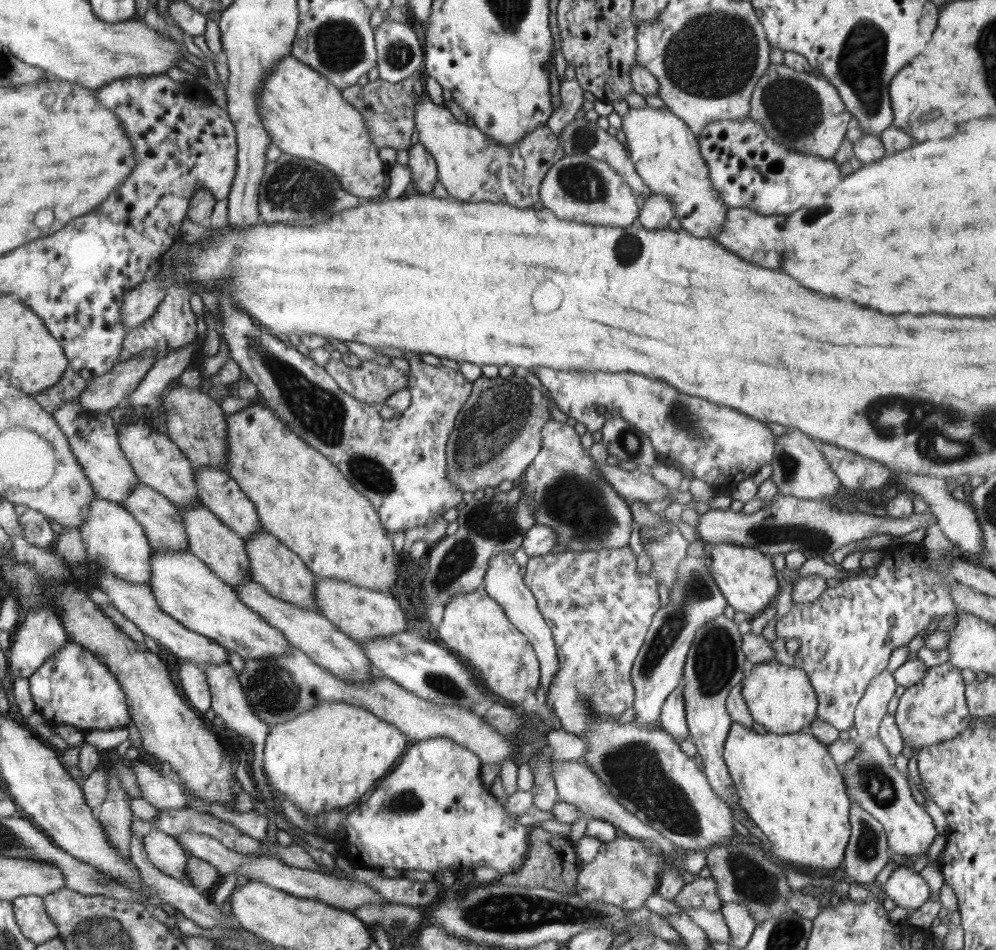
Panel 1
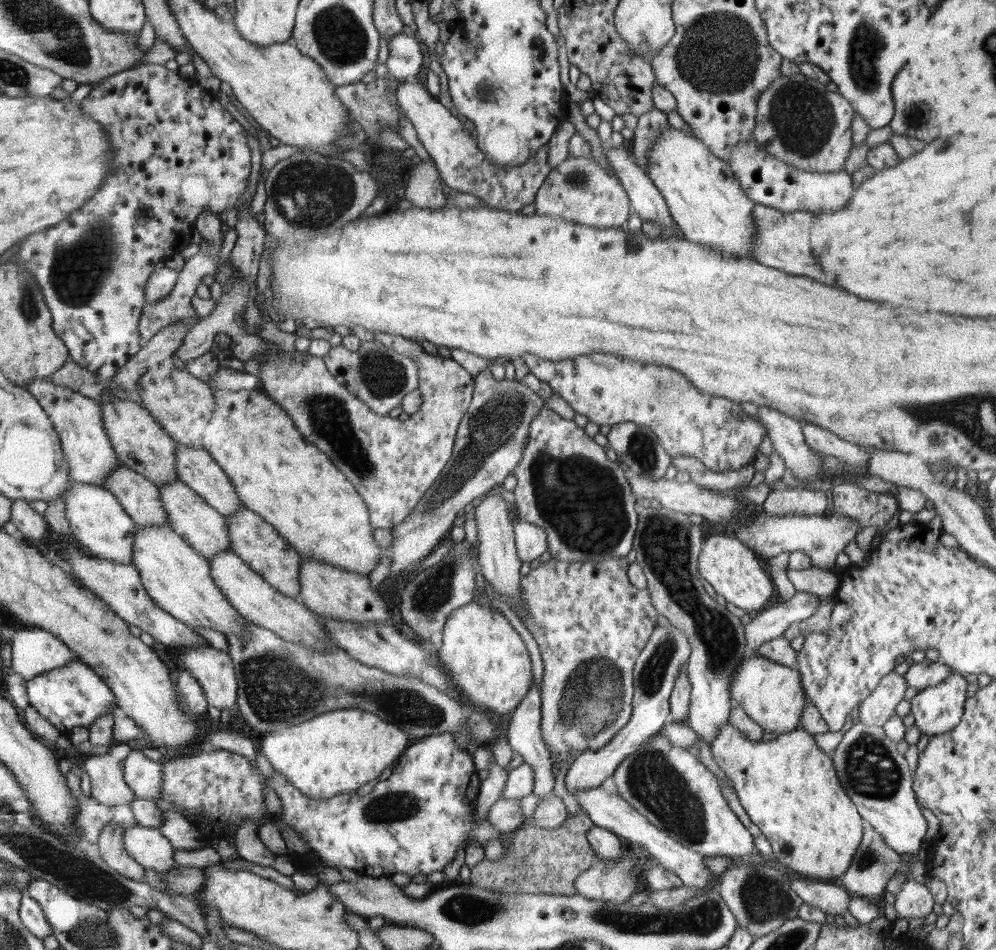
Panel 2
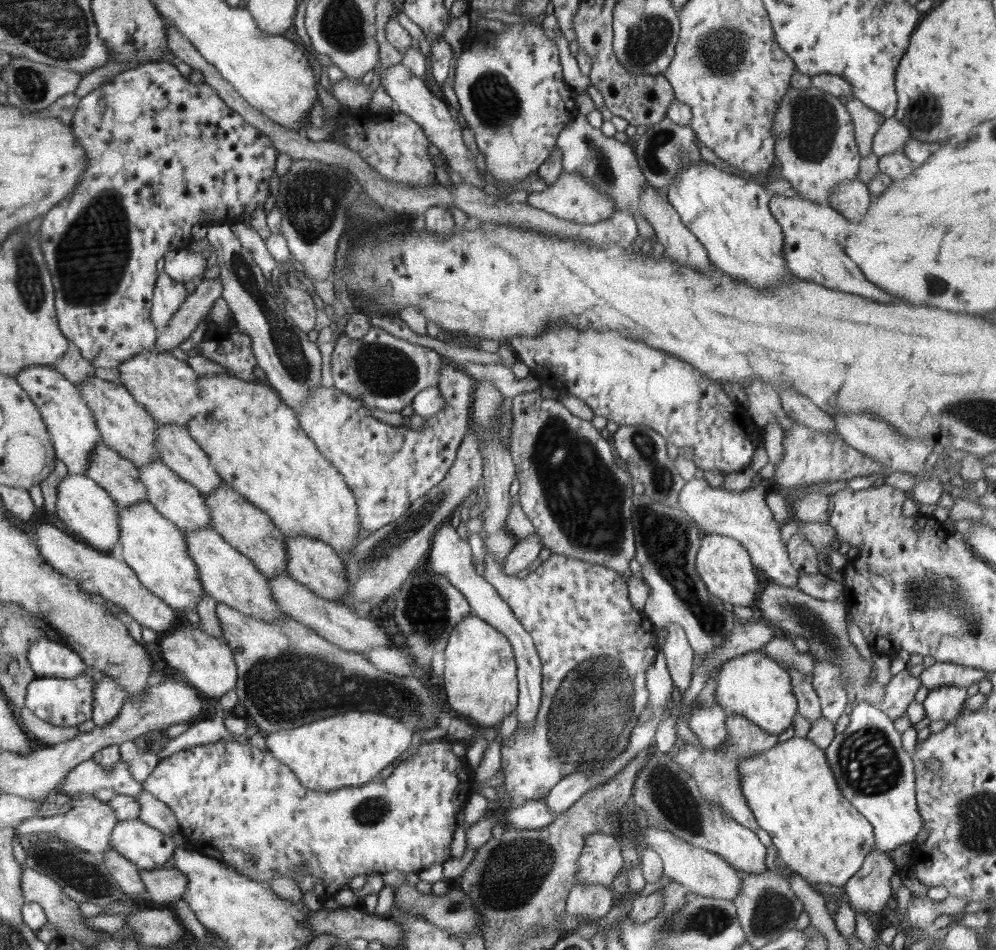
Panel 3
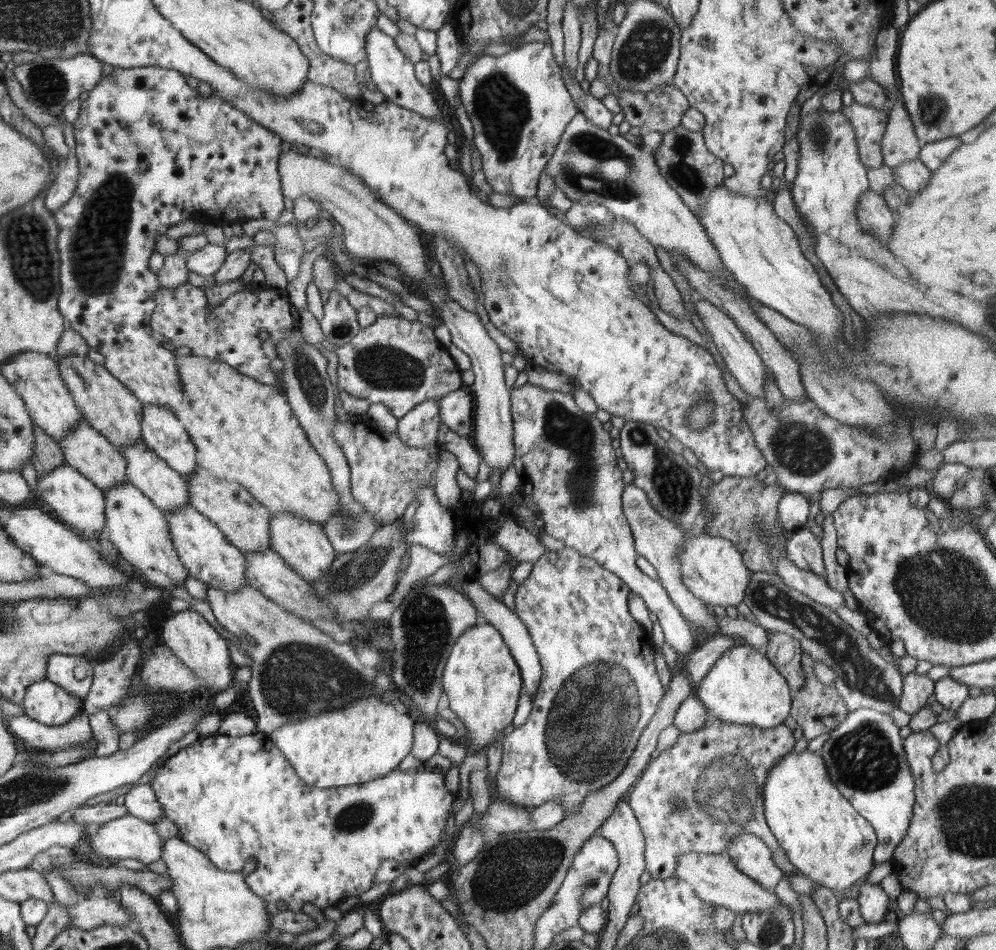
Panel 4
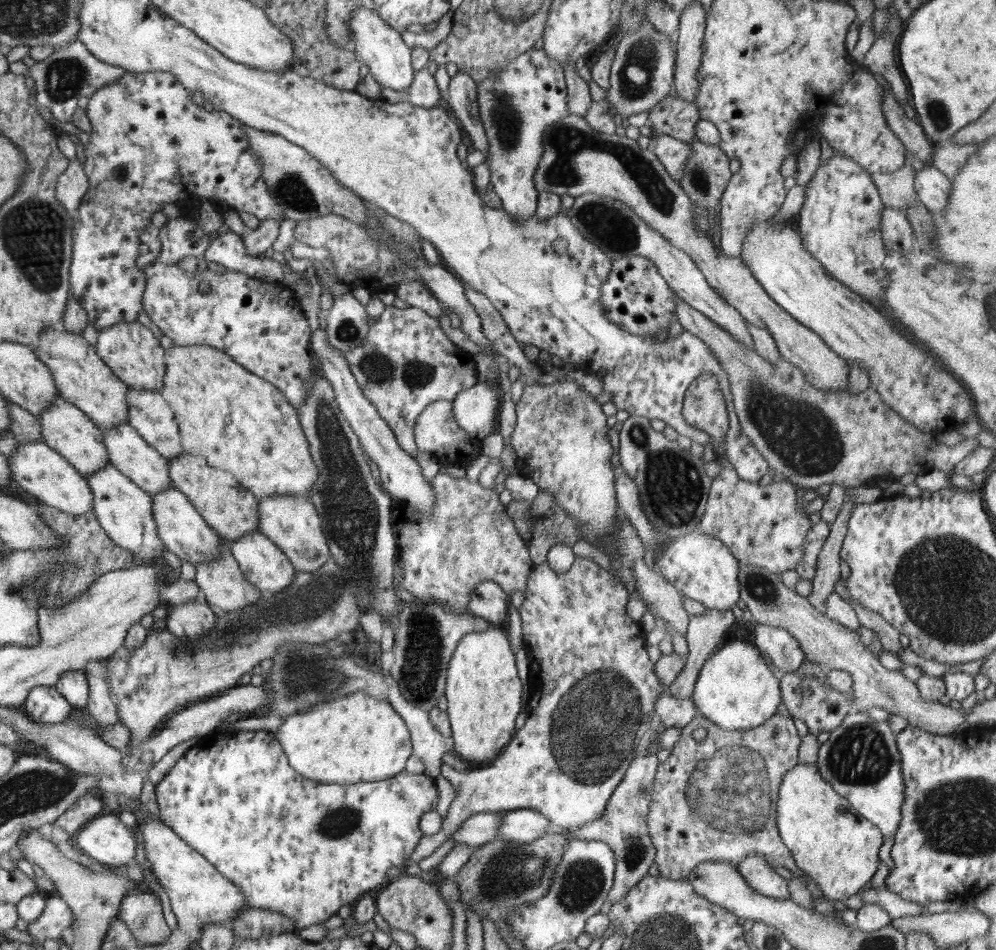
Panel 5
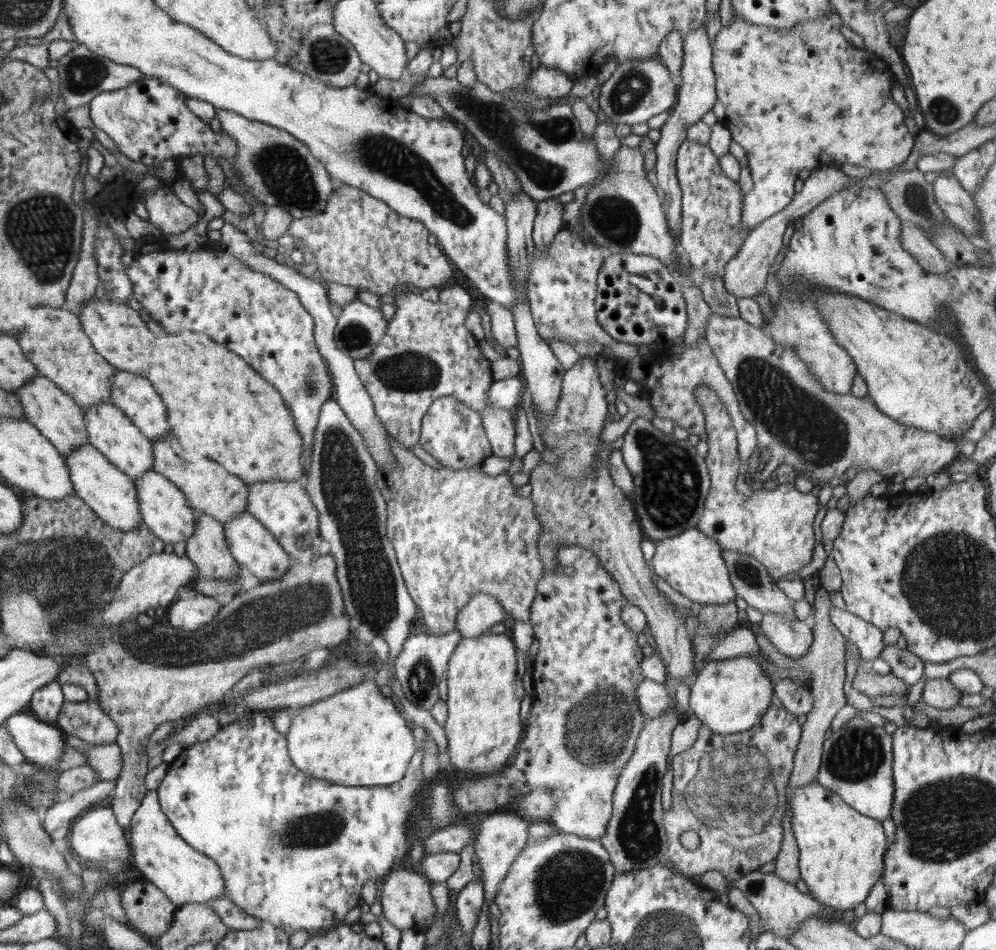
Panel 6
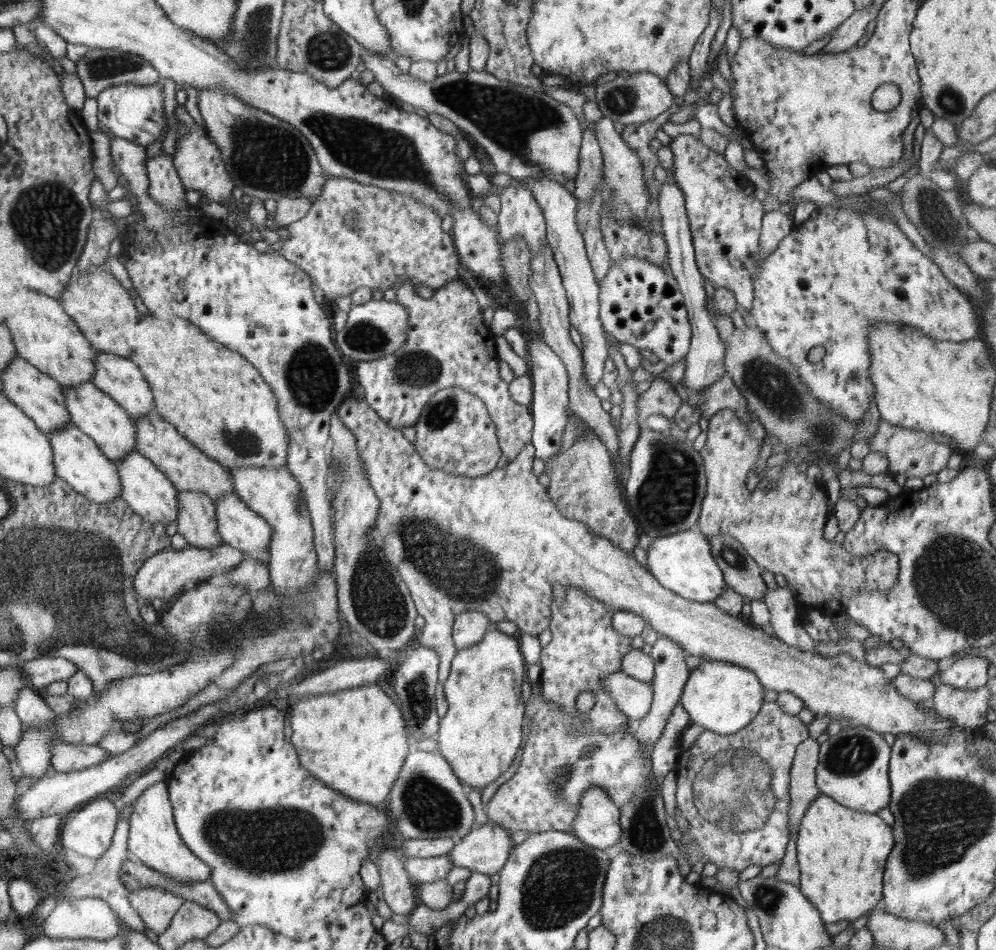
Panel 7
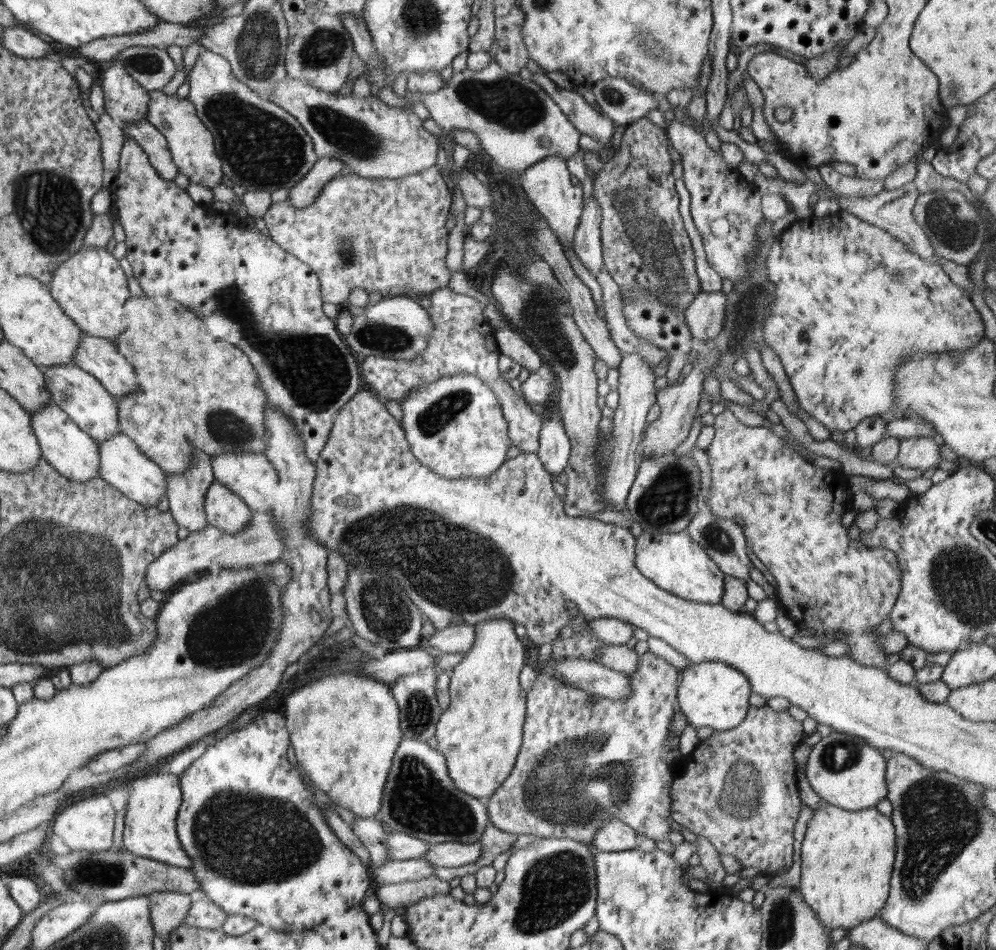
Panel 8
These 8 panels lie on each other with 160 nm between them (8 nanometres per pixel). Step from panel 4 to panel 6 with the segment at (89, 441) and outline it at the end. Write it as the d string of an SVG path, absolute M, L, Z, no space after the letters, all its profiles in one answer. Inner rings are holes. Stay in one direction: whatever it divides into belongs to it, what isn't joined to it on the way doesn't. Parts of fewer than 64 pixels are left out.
M36 375L31 381L23 384L16 392L22 405L25 418L38 428L58 448L68 456L74 449L88 443L84 409L76 401L57 387L48 377Z

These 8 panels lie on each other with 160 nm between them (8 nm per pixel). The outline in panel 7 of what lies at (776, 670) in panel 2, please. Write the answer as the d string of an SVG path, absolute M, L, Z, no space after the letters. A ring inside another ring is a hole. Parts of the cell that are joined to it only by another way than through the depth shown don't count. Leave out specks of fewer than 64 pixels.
M704 661L693 669L684 685L681 704L692 723L718 735L733 735L758 714L764 704L763 686L755 672L723 661Z

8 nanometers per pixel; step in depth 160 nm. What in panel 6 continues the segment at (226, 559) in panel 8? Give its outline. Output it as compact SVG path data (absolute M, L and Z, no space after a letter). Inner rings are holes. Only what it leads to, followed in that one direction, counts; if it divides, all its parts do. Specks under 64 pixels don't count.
M156 554L151 555L142 563L138 563L130 572L126 572L122 577L121 583L116 589L115 598L109 602L106 607L102 620L106 624L117 627L118 623L124 623L125 620L134 620L138 615L146 613L148 608L158 608L158 606L168 606L176 600L178 588L186 586L197 579L197 566L187 555L178 556L178 554Z

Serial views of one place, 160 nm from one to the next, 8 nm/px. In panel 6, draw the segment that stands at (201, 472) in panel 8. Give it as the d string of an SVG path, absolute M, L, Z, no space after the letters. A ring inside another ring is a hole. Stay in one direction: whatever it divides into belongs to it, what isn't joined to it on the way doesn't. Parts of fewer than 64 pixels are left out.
M197 513L196 534L186 542L186 555L197 566L197 578L236 580L240 567L230 553L224 525L212 516Z

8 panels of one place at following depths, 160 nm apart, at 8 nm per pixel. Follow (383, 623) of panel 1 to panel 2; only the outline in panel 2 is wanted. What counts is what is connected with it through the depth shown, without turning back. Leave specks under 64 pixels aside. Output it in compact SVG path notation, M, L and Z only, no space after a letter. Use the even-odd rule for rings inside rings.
M304 559L301 562L301 586L300 600L320 616L355 623L390 623L386 603L380 598L380 593L371 588L367 576L344 571L323 560Z

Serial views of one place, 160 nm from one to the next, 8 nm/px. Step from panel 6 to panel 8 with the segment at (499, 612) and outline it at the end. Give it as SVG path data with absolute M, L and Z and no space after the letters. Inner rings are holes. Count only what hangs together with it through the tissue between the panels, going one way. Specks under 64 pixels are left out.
M452 624L426 637L425 642L447 654L466 654L475 642L475 625Z

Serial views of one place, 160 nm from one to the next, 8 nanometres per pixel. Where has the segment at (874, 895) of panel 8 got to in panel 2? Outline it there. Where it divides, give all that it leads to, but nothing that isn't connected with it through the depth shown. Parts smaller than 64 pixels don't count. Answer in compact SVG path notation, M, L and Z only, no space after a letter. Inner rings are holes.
M728 722L718 729L718 734L709 745L716 764L731 780L749 819L759 826L761 833L770 842L772 857L798 874L839 880L848 870L862 842L864 820L842 788L832 757L818 746L813 734L794 730L764 742L750 740Z

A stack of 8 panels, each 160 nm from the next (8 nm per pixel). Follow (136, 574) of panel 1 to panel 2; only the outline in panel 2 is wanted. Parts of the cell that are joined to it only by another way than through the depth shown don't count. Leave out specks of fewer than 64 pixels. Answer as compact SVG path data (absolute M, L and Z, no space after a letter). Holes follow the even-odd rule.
M72 482L64 501L70 529L86 553L98 559L131 564L134 558L134 540L137 539L137 524L109 489L100 485Z

